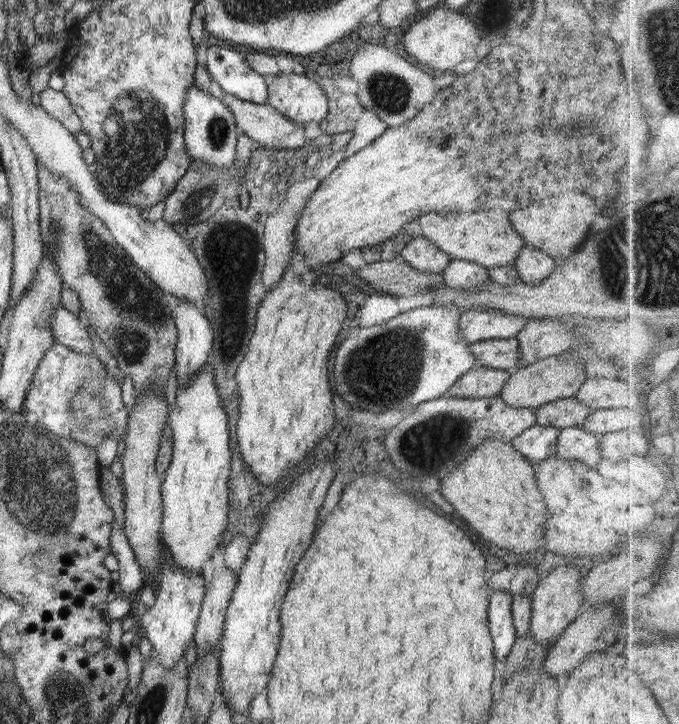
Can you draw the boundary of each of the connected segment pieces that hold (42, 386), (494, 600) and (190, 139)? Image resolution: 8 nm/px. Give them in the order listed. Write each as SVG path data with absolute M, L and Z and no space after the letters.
M54 343L46 355L42 357L40 365L36 369L30 388L25 396L24 412L34 412L36 418L45 430L56 437L66 438L80 445L99 448L104 438L114 438L119 445L126 434L128 412L121 397L121 384L108 373L106 366L102 364L96 355L90 353L78 353L62 343Z
M493 590L489 597L488 629L492 635L496 659L507 657L519 637L512 620L513 594L508 590Z
M192 85L187 89L186 101L183 108L184 115L184 143L186 151L193 159L204 161L206 164L220 170L235 161L236 140L240 134L234 115L222 99L215 99L211 94L202 92L198 86Z

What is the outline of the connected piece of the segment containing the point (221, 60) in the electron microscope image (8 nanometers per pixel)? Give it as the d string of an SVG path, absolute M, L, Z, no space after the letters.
M212 46L208 48L206 55L206 70L212 80L220 85L224 93L254 104L268 103L269 93L264 77L252 70L252 67L246 62L244 52L240 54L238 49L232 50L232 48L224 48L224 46Z

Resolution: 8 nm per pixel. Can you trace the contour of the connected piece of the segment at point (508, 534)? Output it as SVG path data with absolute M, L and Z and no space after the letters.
M486 440L482 442L479 446L476 446L471 452L470 455L462 462L457 465L457 468L454 468L449 474L446 474L444 478L441 479L441 488L439 488L440 494L446 498L447 502L450 502L450 505L454 508L455 514L457 516L462 516L484 540L490 540L493 546L496 544L496 548L502 548L506 550L506 552L510 552L510 554L522 554L522 556L518 556L518 559L524 560L525 558L531 556L540 550L540 544L538 544L538 540L542 539L542 526L544 526L544 522L547 516L547 505L544 503L544 498L542 498L542 493L538 488L535 480L534 468L532 468L532 461L527 460L520 451L516 450L511 442L505 442L504 440Z

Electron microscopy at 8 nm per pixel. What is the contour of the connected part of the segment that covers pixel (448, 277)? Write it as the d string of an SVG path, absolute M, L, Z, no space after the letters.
M454 259L442 271L442 276L445 286L455 290L478 290L491 280L487 268L474 262Z

